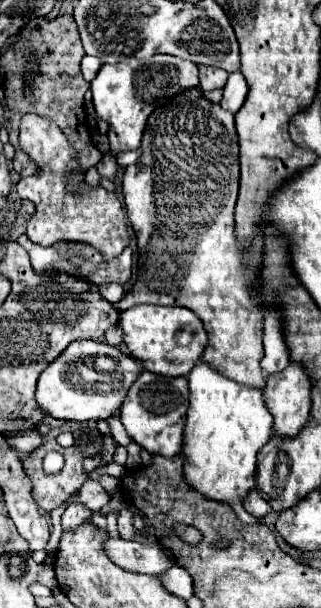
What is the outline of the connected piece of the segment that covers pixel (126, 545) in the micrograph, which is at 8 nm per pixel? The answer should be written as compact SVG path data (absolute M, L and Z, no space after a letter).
M110 538L104 544L104 552L110 556L110 560L136 574L160 574L166 568L174 564L168 550L164 550L160 544L138 544L138 542L126 542L122 538Z

